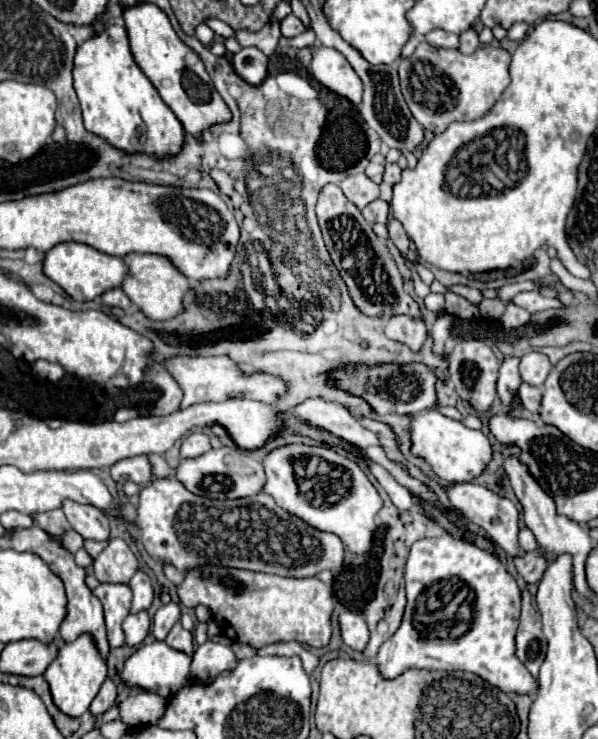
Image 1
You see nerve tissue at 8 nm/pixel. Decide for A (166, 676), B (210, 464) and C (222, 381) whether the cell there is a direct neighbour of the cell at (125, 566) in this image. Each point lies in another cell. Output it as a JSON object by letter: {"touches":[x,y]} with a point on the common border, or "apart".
{"A":"apart","B":"apart","C":"apart"}

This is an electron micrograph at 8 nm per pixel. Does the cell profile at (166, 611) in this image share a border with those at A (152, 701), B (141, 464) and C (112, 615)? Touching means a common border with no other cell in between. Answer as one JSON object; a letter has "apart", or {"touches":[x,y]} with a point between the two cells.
{"A":"apart","B":"apart","C":"apart"}

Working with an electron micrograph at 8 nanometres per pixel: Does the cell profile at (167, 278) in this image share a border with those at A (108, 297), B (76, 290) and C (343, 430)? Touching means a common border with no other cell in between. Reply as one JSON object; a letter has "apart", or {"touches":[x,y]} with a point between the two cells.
{"A":{"touches":[127,295]},"B":{"touches":[126,270]},"C":"apart"}

